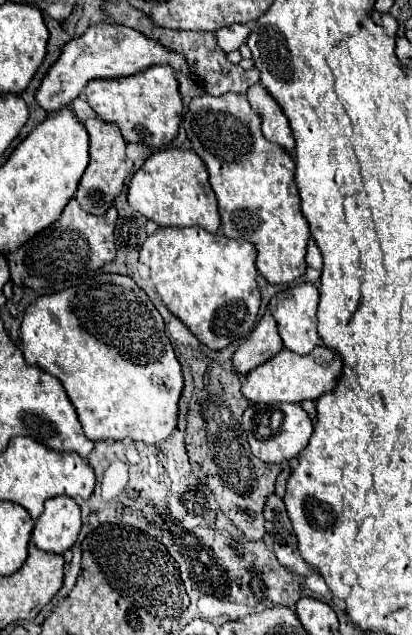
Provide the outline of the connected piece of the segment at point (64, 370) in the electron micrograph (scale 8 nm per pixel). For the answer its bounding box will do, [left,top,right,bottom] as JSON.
[20,273,184,445]

